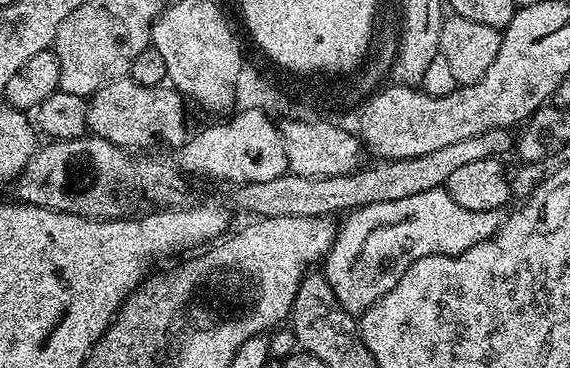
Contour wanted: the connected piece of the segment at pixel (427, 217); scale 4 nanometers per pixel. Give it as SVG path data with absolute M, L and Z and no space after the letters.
M444 188L426 190L422 194L410 194L410 198L398 198L394 202L374 202L372 206L351 209L343 217L342 227L336 233L336 241L322 264L322 275L330 282L340 307L353 314L363 312L378 298L390 294L398 286L398 278L418 258L427 256L457 256L478 242L489 239L500 228L502 216L499 211L475 212L458 206Z

